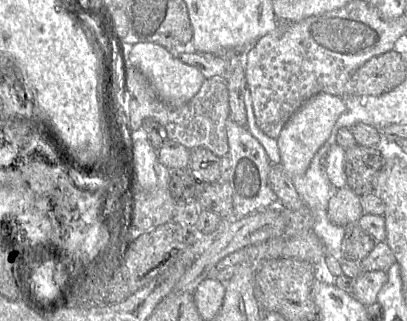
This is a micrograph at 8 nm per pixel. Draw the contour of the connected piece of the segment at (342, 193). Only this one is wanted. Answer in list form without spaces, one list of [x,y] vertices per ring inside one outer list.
[[[344,187],[335,190],[328,204],[328,218],[332,223],[346,227],[357,224],[362,215],[360,197],[352,189]]]

